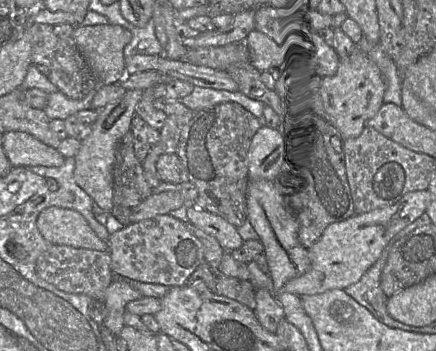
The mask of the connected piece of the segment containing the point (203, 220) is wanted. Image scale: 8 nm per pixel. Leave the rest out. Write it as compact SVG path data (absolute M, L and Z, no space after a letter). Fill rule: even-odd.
M187 205L186 212L188 222L216 238L225 251L233 251L243 244L237 227L222 217L199 209L195 205Z

